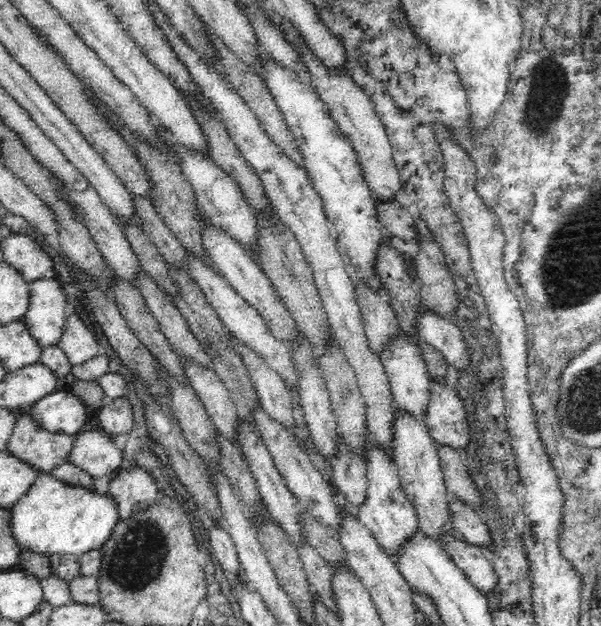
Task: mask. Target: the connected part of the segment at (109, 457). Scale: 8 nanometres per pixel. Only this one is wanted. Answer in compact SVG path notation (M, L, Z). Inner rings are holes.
M90 425L76 437L68 462L93 478L113 477L122 466L123 450L121 442L114 441L103 429Z

